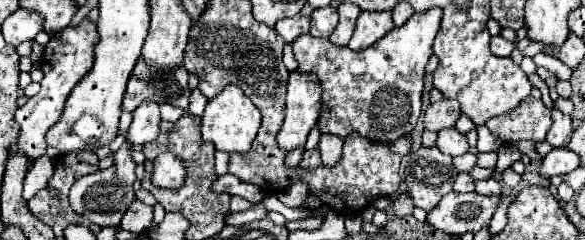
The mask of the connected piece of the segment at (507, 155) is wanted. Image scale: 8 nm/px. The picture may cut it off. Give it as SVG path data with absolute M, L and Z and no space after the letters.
M506 144L497 151L497 154L498 160L496 170L500 173L504 171L504 168L510 168L516 160L522 160L522 156L524 156L518 148L514 148L514 146L506 146Z

